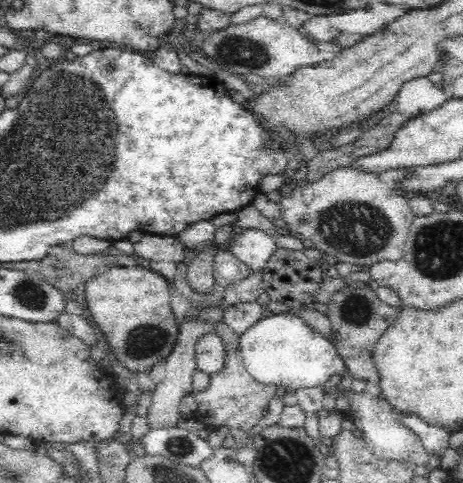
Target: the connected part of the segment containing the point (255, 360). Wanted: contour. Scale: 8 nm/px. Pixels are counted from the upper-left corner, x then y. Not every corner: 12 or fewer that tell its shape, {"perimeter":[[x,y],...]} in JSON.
{"perimeter":[[297,313],[265,314],[239,339],[253,380],[293,392],[345,364]]}

